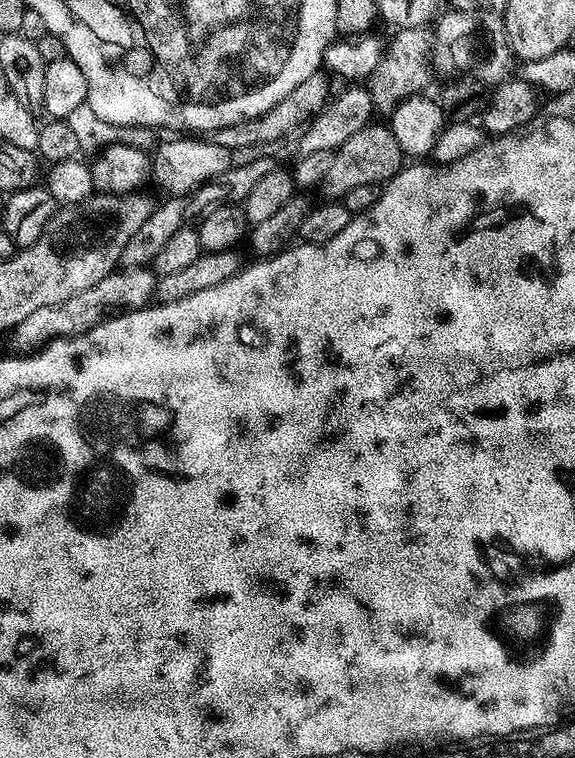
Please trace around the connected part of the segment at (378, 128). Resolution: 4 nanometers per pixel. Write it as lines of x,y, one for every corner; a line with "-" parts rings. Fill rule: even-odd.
369,122
356,134
342,142
340,148
332,152
330,170
324,172
322,187
329,201
339,201
350,190
358,186
370,186
371,184
383,185
385,182
397,176
400,169
405,167
406,157
398,146
398,138
394,138
391,127
384,128
376,122

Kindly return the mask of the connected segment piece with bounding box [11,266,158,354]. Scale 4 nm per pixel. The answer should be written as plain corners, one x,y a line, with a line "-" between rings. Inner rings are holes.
148,266
114,270
106,278
74,294
74,298
66,298
66,302
54,306
42,306
42,310
34,310
34,314
30,314
30,318
23,320
11,333
13,348
11,351
16,354
38,352
54,340
80,336
83,332
89,332
113,310
135,310
145,307
156,293
157,279
156,273

